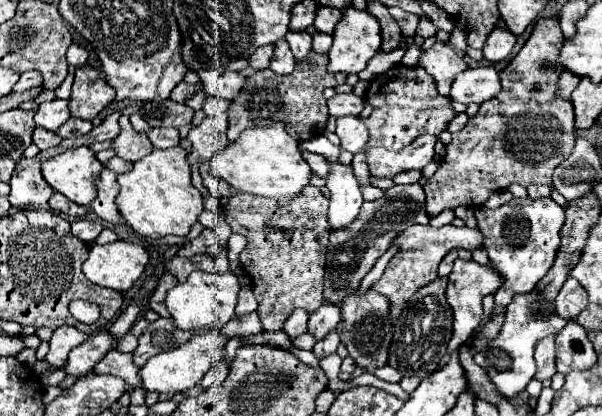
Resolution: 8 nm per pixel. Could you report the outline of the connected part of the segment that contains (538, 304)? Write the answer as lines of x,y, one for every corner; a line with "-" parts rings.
531,290
529,294
517,294
513,302
505,308
505,322
499,334
487,344
485,350
477,352
473,356
475,364
485,368
489,372
489,378
495,382
497,390
505,398
513,398
515,392
525,390
525,386
533,380
533,374
537,370
533,360
533,350
539,338
545,338
553,332
559,332
565,326
565,320
557,314
553,314
553,302
545,302
537,290

